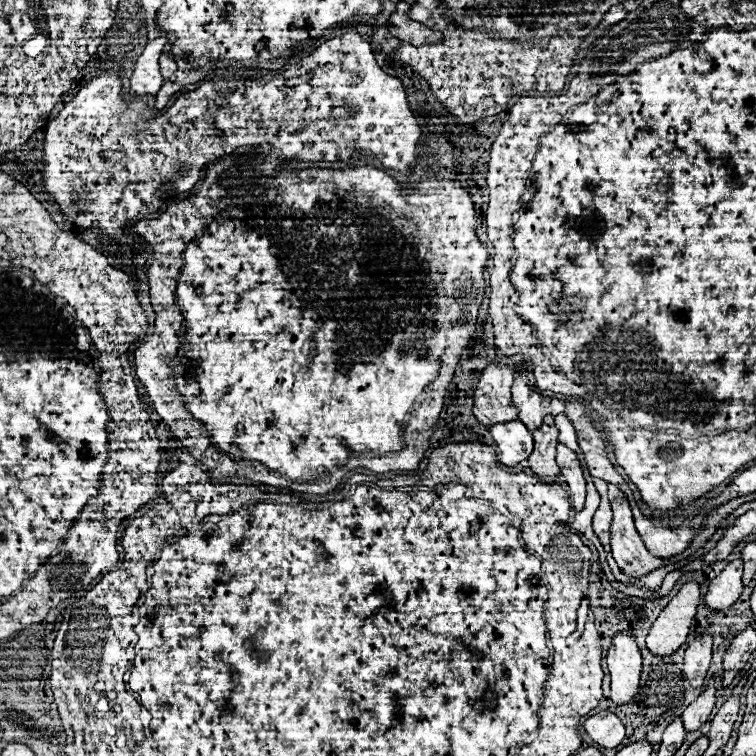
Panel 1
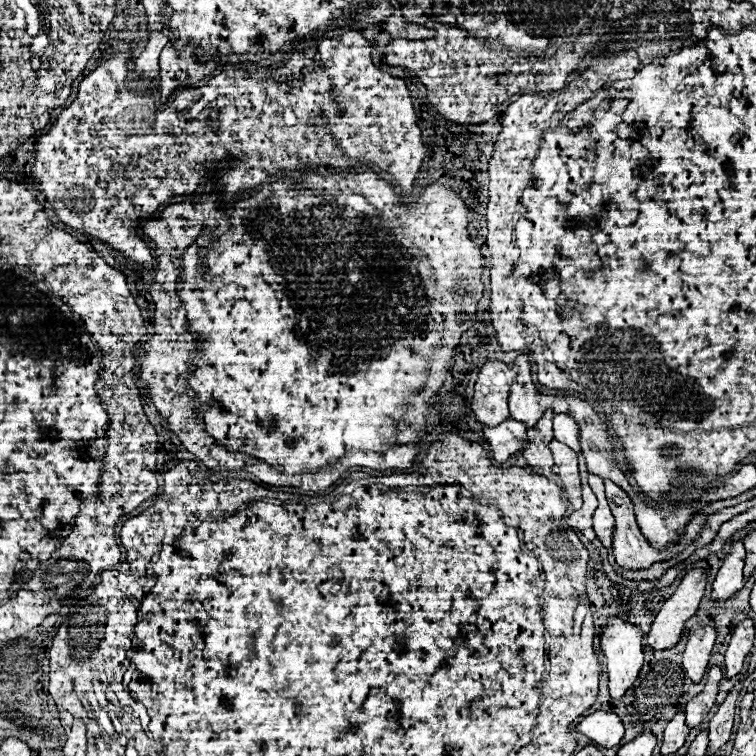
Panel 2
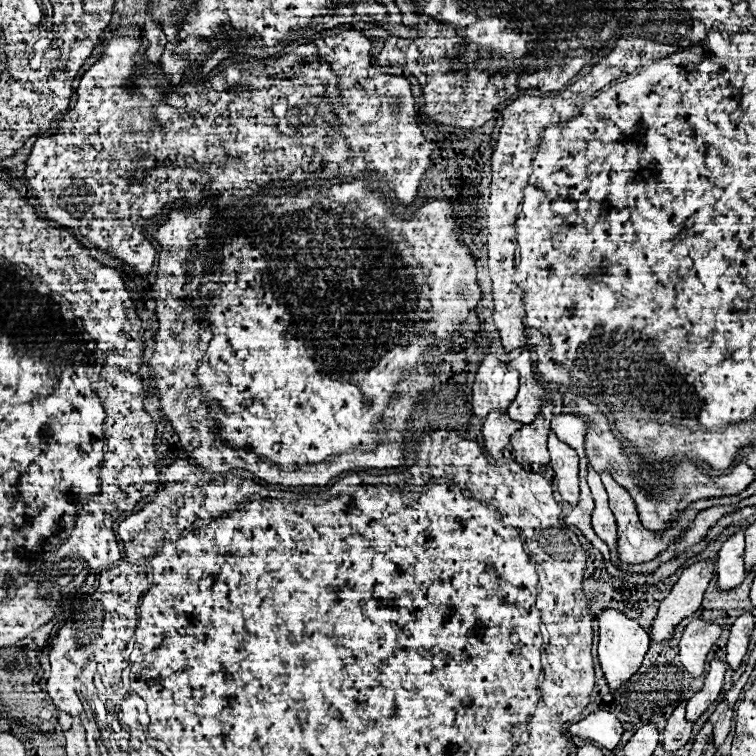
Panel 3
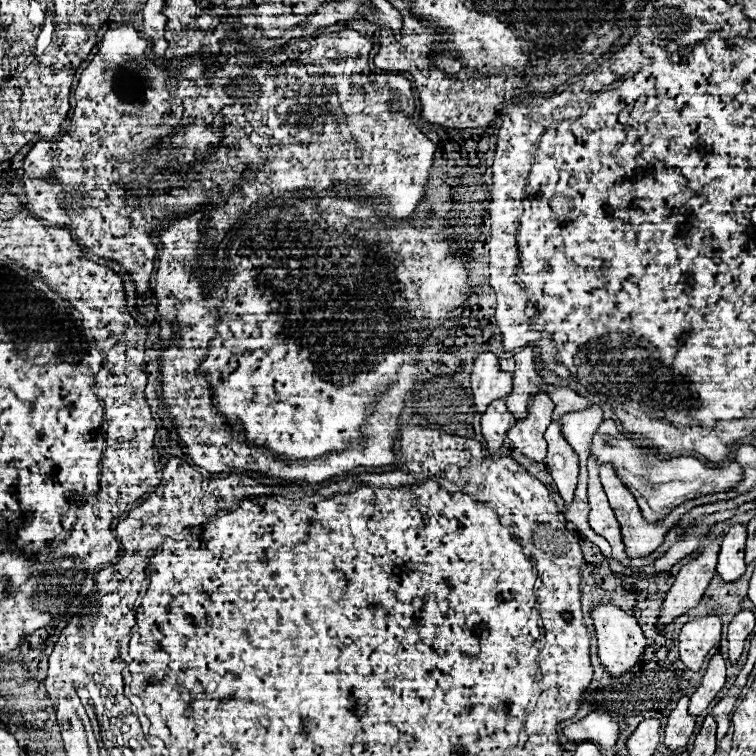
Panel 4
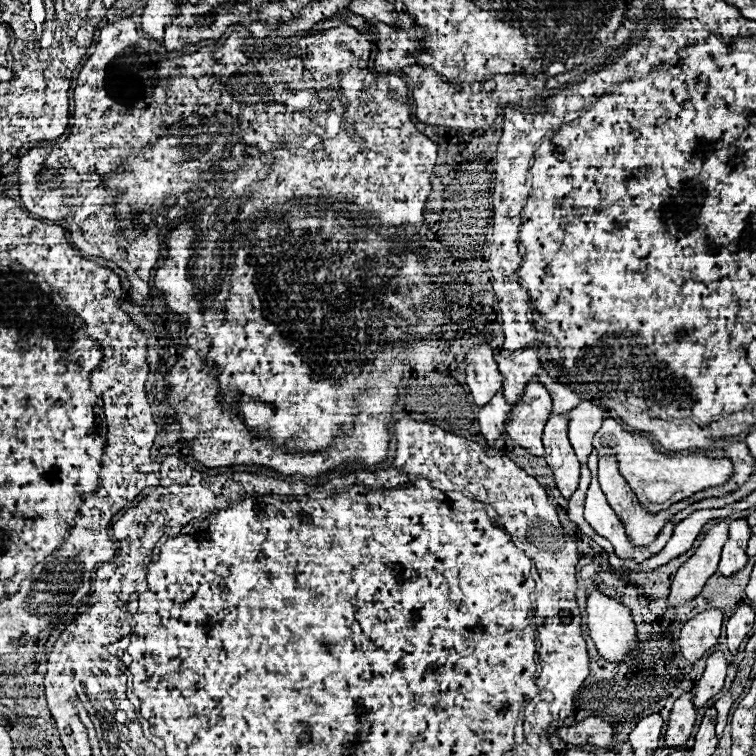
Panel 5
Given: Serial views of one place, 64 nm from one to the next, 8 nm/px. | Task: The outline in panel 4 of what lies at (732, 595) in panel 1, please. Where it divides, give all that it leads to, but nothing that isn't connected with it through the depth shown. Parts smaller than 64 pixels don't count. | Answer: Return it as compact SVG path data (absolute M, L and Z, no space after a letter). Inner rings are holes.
M734 524L724 536L722 550L718 554L718 574L722 580L732 582L740 578L746 570L744 562L744 546L746 546L746 526Z

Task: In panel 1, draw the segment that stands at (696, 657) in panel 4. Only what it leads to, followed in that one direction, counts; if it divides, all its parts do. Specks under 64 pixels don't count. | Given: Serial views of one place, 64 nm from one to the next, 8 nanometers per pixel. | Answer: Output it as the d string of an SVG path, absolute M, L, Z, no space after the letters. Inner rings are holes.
M702 632L688 644L684 652L684 674L694 688L702 686L710 666L710 658L712 658L712 636L708 632Z

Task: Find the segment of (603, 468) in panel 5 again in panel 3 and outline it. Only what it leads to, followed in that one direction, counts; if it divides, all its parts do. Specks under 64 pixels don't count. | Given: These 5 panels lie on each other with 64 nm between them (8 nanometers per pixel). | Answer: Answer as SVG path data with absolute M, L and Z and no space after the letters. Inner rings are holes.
M602 472L600 478L602 478L602 484L606 486L606 492L608 492L608 498L610 498L610 508L614 512L614 516L616 516L616 522L618 522L618 552L620 552L620 560L626 562L626 564L640 564L640 562L656 558L680 534L680 530L684 530L690 524L690 520L696 516L696 512L706 508L706 504L702 500L696 500L684 512L680 512L680 516L672 522L670 528L666 528L662 534L654 534L652 530L646 530L642 526L632 496L618 482L614 482L614 478L610 476L610 472Z

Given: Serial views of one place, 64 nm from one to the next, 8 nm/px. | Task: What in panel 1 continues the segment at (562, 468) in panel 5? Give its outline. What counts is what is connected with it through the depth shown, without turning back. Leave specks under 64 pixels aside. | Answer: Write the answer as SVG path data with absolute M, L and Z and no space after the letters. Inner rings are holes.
M558 444L556 446L556 462L560 466L562 482L566 482L566 486L568 486L572 508L582 510L584 498L586 498L586 482L584 482L584 476L582 476L578 456L570 448L566 448L564 444Z

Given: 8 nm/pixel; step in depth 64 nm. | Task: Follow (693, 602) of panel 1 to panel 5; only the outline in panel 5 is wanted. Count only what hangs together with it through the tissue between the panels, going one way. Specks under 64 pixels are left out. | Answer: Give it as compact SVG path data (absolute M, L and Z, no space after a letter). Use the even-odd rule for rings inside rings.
M718 522L704 534L694 556L688 558L678 568L672 580L670 606L680 606L692 600L702 590L708 578L718 570L720 550L726 540L728 540L728 522Z

